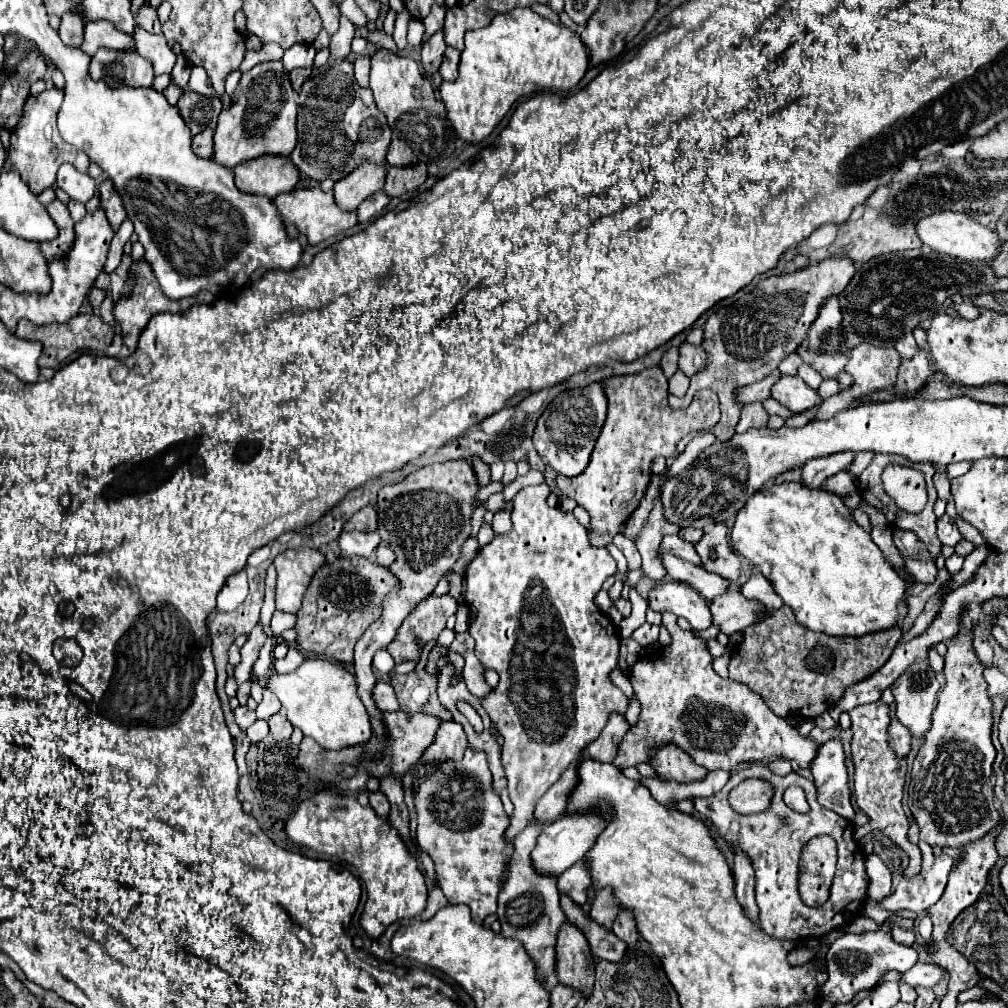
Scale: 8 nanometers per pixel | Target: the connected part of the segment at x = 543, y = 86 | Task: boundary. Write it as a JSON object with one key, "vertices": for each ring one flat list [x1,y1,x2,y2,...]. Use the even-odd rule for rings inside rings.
{"vertices":[[517,8,507,16,495,16,489,26,465,34,465,50,461,52,459,78,455,82,441,82,439,94,455,132,463,140,479,144,493,132,493,128,505,118,505,114,519,98,543,90,569,92,579,84,587,68,589,52,585,50,583,40,571,28,567,28,565,24,553,24,551,20,535,14,531,8]]}

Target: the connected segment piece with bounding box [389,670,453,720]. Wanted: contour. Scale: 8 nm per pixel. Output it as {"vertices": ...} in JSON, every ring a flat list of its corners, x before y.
{"vertices":[[389,672,389,682,395,688,403,712,433,712,443,720,453,720,451,712,437,698,437,676,421,672,395,674]]}

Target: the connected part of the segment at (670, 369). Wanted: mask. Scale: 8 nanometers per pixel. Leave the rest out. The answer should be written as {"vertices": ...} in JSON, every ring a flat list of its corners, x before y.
{"vertices":[[669,348,667,354,661,358,661,370,667,378,671,378,677,372,677,348]]}

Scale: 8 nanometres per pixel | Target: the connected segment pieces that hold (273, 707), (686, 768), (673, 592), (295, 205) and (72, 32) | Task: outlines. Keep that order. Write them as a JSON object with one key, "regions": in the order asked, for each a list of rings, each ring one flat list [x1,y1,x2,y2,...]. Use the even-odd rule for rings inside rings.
{"regions":[[[263,690,263,700,257,704,257,710,255,710,257,718,269,718,279,710,281,710,281,702,269,690]],[[665,744,655,748,649,756,649,764,653,766,659,780,671,780,679,784,697,782,709,774,707,768,695,764,693,758,675,744]],[[667,580,651,590,649,608,657,612,669,608,669,612,673,612,675,616,689,620,693,630,707,630,713,624,709,602,695,588,689,588,689,584,675,580]],[[313,186,313,188,297,188,293,192,279,194,277,198,273,198,273,202,277,204,277,210,281,212,283,222,285,224,295,224,299,228,299,232,303,232,309,238,309,244,319,244,321,240,337,236,339,232,349,230,359,222,355,210,353,212,343,212,335,202,333,192,323,192,317,186]],[[65,12,61,16,61,26,59,26,59,36,65,46,79,48,83,42,83,26,85,22,81,16,73,16,73,12]]]}

